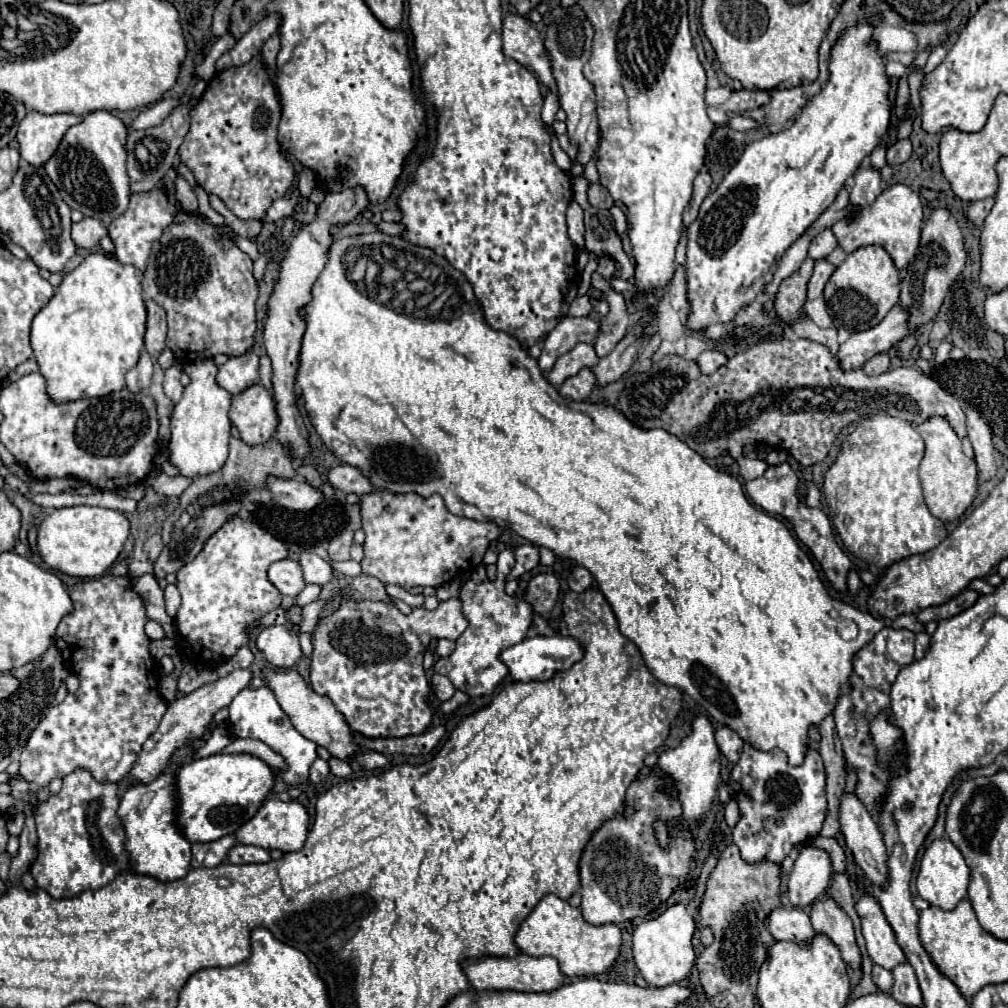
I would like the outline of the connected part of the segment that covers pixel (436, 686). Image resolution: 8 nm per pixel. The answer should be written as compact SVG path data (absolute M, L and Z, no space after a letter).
M433 674L431 676L431 690L433 690L433 694L439 702L445 702L455 694L455 686L443 674Z

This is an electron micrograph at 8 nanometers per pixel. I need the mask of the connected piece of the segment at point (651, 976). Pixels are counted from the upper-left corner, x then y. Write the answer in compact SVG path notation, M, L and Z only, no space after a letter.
M683 904L669 906L663 914L651 920L643 920L633 930L633 956L639 972L645 976L645 980L651 986L669 986L679 980L683 980L693 964L695 964L695 952L691 946L691 938L695 932L695 920L685 910Z

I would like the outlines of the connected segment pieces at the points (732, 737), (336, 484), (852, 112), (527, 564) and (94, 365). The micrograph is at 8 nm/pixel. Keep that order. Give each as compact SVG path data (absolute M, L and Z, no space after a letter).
M719 728L717 732L715 732L715 742L717 742L717 748L719 748L719 752L731 762L731 764L735 764L737 760L739 760L739 754L741 754L741 750L743 750L743 740L735 734L735 732L731 732L731 728Z
M341 464L341 466L335 466L327 472L327 480L333 488L339 488L343 490L345 494L349 492L355 492L359 496L367 494L367 492L373 492L377 490L357 468L349 466L349 464Z
M871 24L849 28L833 46L829 62L831 76L821 94L817 94L803 112L795 116L795 124L791 128L749 144L719 188L703 200L697 220L689 226L685 262L687 298L691 304L687 318L689 330L699 332L711 324L727 324L743 306L751 304L769 284L769 280L763 280L765 274L771 270L775 274L775 268L787 248L831 206L835 192L843 188L845 180L853 176L863 158L867 158L885 136L891 120L891 106L887 100L889 78L885 76L885 60L877 54L871 34Z
M523 544L515 548L515 568L507 576L507 581L518 579L523 572L529 572L539 564L539 548L535 544Z
M105 252L89 254L63 278L53 298L35 314L31 324L33 354L39 364L39 372L45 378L45 390L53 402L63 404L79 398L107 396L125 386L125 374L137 364L143 350L143 324L147 320L147 310L141 292L137 268L119 264L119 260Z

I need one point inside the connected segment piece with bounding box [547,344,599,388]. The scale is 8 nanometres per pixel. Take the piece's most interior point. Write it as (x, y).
(582, 356)

